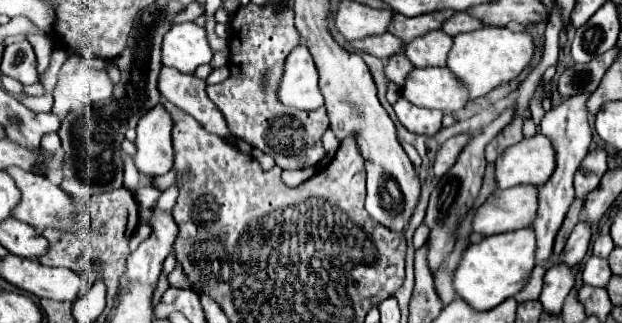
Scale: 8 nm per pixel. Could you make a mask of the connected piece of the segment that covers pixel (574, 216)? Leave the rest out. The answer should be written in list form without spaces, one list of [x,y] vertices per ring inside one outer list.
[[[574,199],[572,207],[570,207],[570,211],[568,211],[568,215],[566,215],[566,219],[564,219],[564,223],[562,223],[558,235],[556,235],[556,241],[554,241],[554,255],[560,255],[560,253],[562,253],[568,235],[572,233],[574,225],[582,219],[582,209],[584,209],[584,199],[580,199],[580,201]]]

